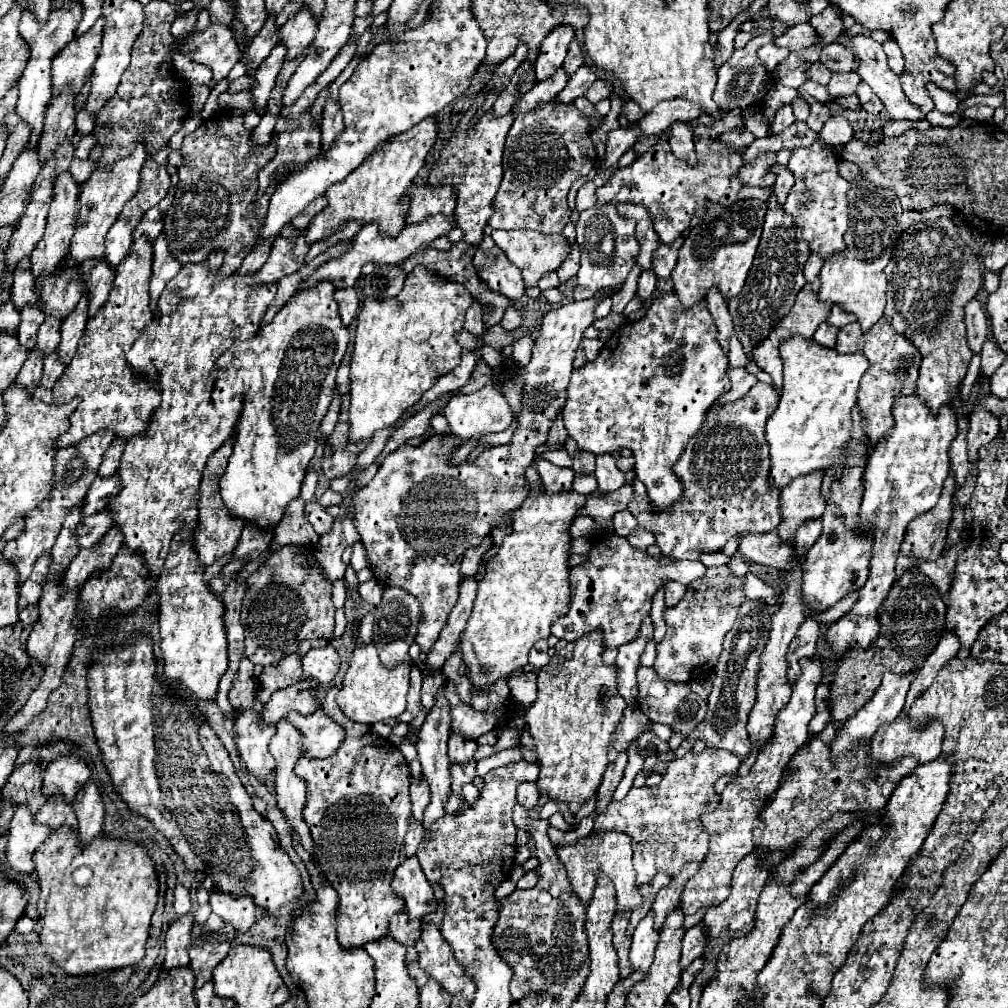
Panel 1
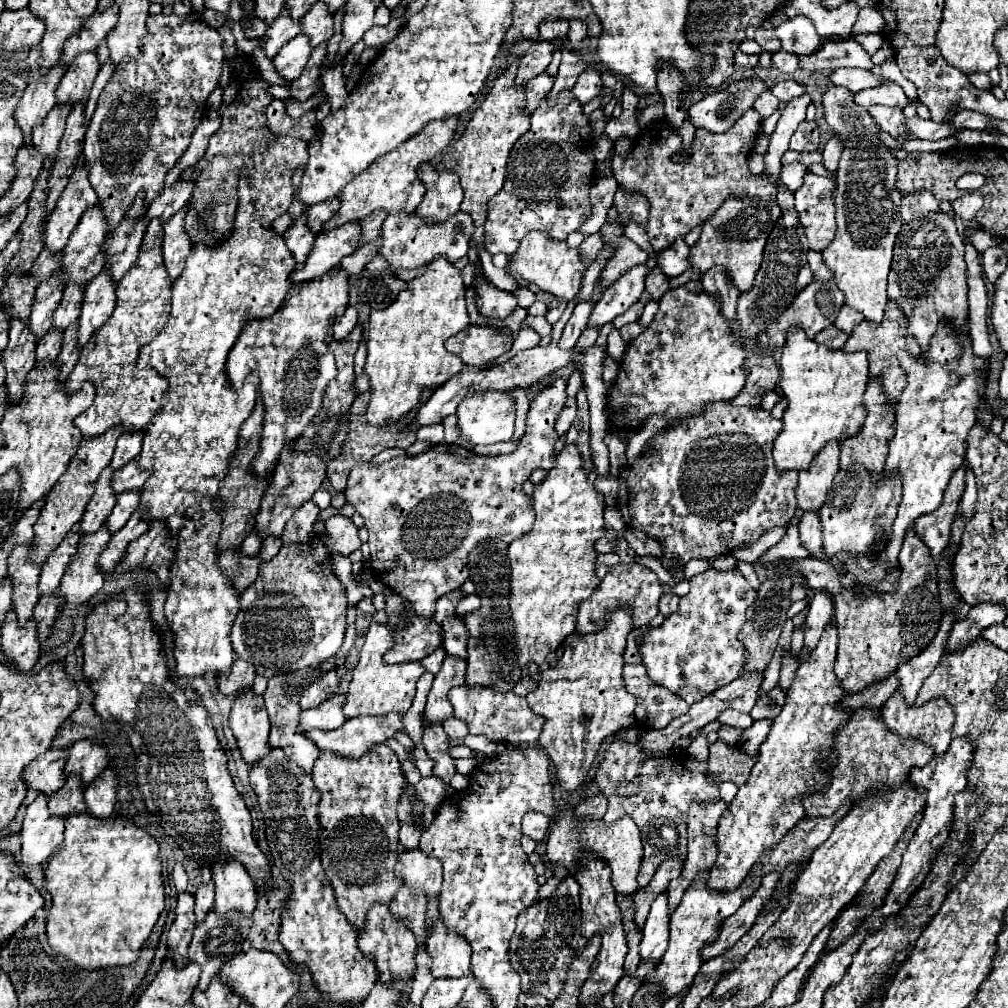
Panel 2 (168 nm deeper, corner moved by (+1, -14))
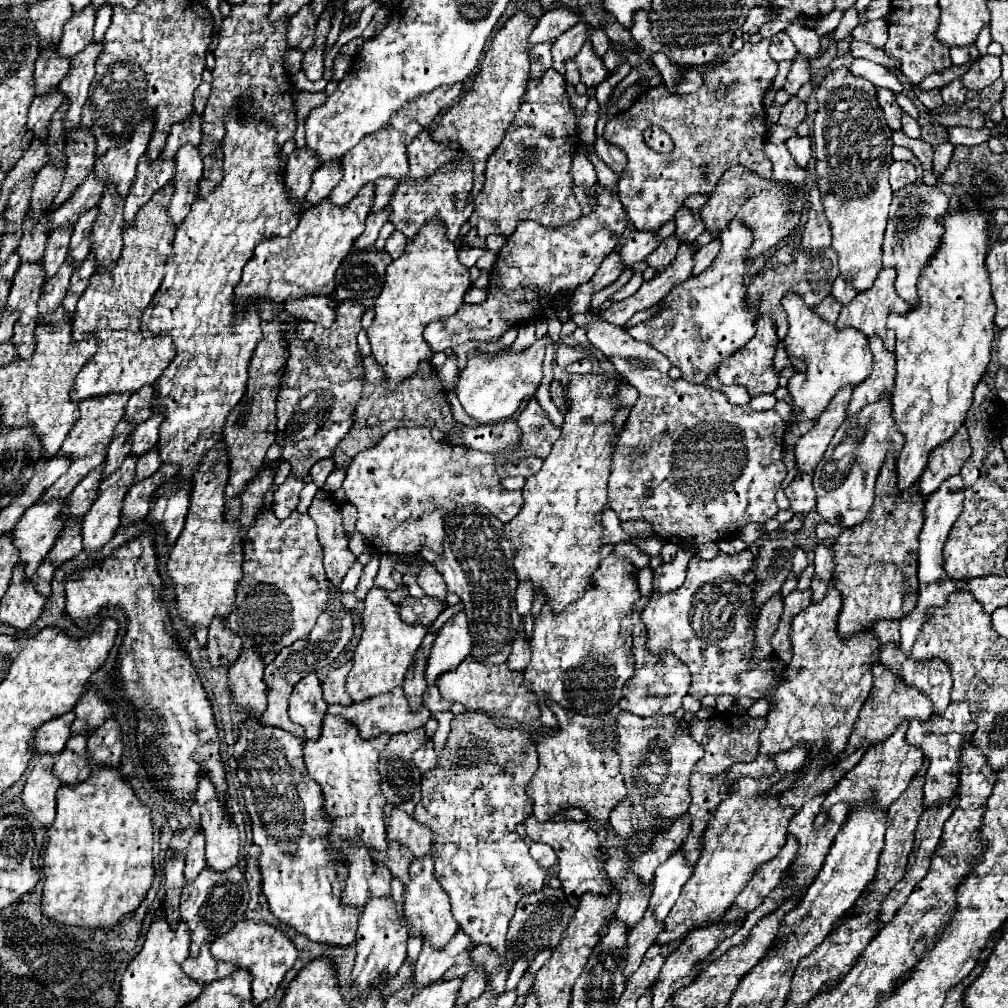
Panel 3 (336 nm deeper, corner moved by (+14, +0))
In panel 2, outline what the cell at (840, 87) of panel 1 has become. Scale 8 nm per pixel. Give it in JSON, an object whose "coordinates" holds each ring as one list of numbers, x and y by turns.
{"coordinates":[[884,81,880,87,876,89,866,89,866,91,860,91,854,95,856,97,856,103,862,105,862,107,870,107,870,105,894,105,894,107,900,107,904,109,906,105,910,103,916,103,920,99,910,99,906,97,906,93,902,91,900,85,896,83,890,83,890,81]]}

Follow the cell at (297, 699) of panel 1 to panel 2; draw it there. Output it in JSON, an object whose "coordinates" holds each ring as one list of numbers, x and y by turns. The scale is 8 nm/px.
{"coordinates":[[338,693,330,699,326,699,320,707,302,711,300,713,300,729,308,731,308,729,314,729,314,727,320,727,320,729,338,729,338,727,342,727,342,723,348,721,346,715,342,713,344,703,346,703,344,695]]}

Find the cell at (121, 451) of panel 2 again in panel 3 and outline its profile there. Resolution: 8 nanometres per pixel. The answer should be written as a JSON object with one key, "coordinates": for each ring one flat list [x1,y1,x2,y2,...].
{"coordinates":[[151,385,133,393,131,399,127,401,123,419,129,421,133,427,137,427,137,423,143,423,145,419,149,419,149,401,151,399,153,399,153,387]]}

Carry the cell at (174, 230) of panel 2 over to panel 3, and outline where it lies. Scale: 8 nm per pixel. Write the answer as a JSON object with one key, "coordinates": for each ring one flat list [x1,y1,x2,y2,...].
{"coordinates":[[185,145,175,155,175,175,173,175,173,197,167,207,167,213,175,227,179,227,189,213,189,205,195,201,197,195,197,181,203,175,203,161,199,149,193,145]]}

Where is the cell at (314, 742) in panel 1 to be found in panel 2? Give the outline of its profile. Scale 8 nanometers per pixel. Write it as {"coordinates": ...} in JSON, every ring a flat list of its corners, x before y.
{"coordinates":[[362,715,346,721,340,729,334,731,314,729,308,731,306,735,322,751,332,751,348,759,358,759,366,755,366,751,372,751,374,745,380,745,386,739,392,739,396,733,406,731,402,717,404,715,384,715,384,719,374,719]]}

